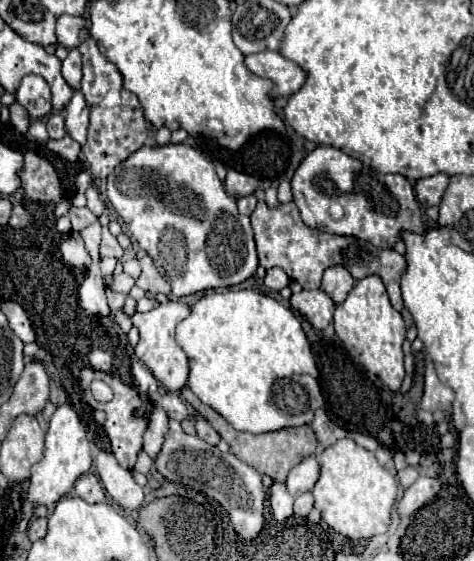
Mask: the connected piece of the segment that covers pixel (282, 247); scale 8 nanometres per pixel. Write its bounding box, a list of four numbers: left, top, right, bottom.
[251,202,405,310]

